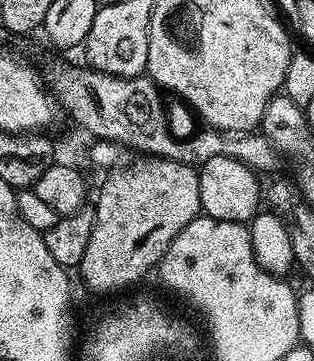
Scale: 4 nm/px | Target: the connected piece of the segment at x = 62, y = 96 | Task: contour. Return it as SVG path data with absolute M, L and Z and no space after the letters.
M53 65L44 70L43 77L47 88L56 104L73 116L76 126L86 129L93 139L98 141L114 141L128 150L138 149L138 154L150 157L166 157L175 163L200 167L207 159L215 159L215 155L227 155L231 159L239 159L239 163L250 165L254 173L264 175L273 173L283 162L283 154L276 149L260 131L231 131L226 133L212 127L202 128L201 145L193 141L184 141L169 130L169 121L165 118L165 105L161 102L163 96L159 86L148 75L139 77L116 77L110 73L98 73L92 67L80 69L77 65Z

